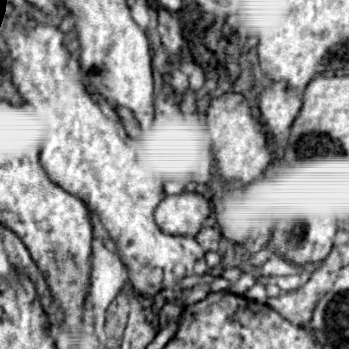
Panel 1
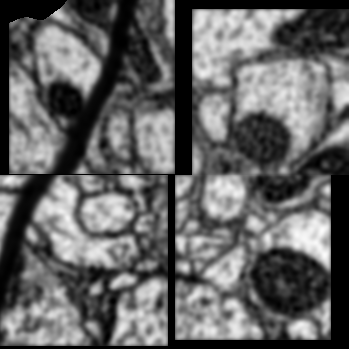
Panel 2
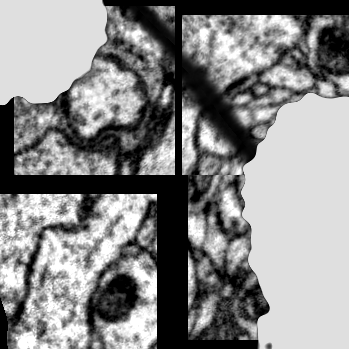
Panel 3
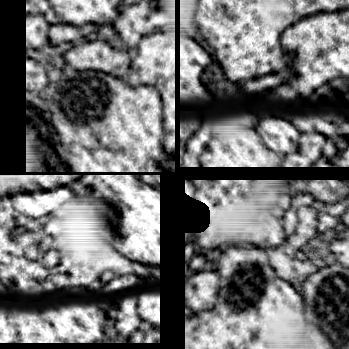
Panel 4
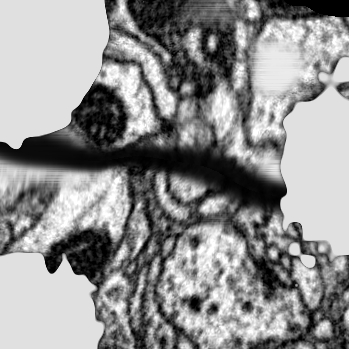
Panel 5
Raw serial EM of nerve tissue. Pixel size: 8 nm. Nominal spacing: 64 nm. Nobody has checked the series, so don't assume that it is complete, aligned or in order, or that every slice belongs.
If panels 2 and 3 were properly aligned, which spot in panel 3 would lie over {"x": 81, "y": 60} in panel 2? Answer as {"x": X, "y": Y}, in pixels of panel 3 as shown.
{"x": 146, "y": 334}

